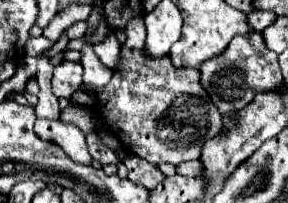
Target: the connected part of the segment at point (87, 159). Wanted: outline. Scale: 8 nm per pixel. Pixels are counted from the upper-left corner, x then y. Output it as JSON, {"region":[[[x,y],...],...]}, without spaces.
{"region":[[[36,120],[34,132],[40,138],[50,138],[56,142],[74,162],[92,164],[92,156],[88,154],[88,146],[84,142],[84,134],[74,124],[64,124],[60,120]]]}

